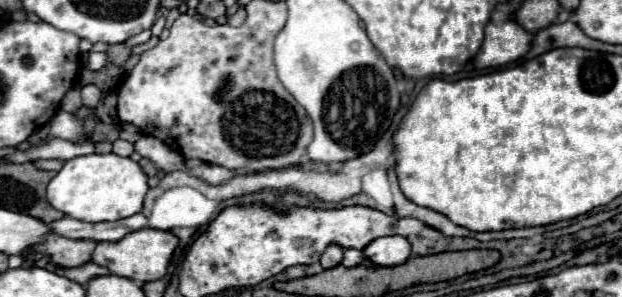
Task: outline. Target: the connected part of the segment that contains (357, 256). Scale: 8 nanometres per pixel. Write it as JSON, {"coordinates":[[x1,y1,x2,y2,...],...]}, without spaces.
{"coordinates":[[348,248,348,250,344,250,344,260,342,260,344,266,352,268,352,266,358,266,362,260,364,260,362,250,356,250,356,248]]}

